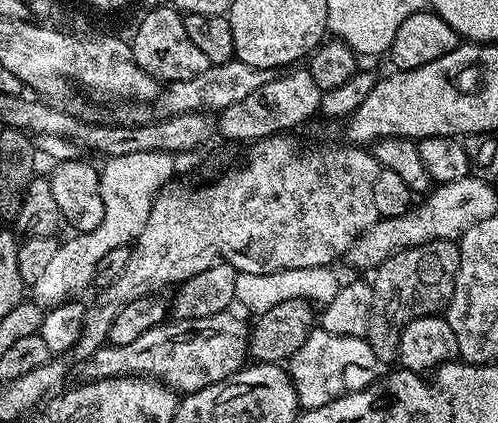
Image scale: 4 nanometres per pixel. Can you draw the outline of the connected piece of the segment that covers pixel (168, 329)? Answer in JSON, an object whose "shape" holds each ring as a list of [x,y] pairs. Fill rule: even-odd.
{"shape":[[[227,310],[220,314],[212,314],[208,318],[192,318],[191,320],[167,319],[161,324],[152,326],[148,330],[144,330],[144,334],[137,336],[133,342],[127,344],[111,344],[109,342],[103,344],[100,350],[96,350],[96,354],[92,354],[88,359],[81,361],[82,368],[81,379],[87,380],[103,380],[104,378],[112,378],[113,376],[148,376],[151,380],[158,380],[161,384],[165,384],[167,388],[173,388],[175,393],[189,394],[191,392],[199,392],[204,390],[204,386],[212,386],[216,382],[224,382],[229,376],[234,376],[247,363],[248,360],[248,337],[250,335],[251,325],[245,324],[238,316],[233,316],[233,311]]]}

